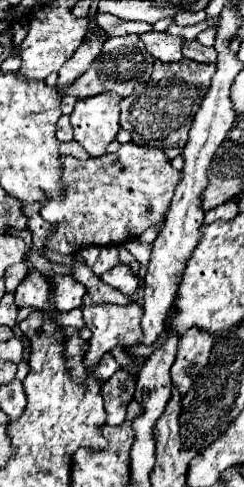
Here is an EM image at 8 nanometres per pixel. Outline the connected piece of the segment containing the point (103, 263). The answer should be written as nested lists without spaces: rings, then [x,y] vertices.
[[[107,245],[107,247],[101,247],[101,253],[99,253],[99,257],[97,257],[97,261],[95,261],[95,265],[91,267],[93,269],[93,273],[95,275],[101,275],[101,273],[105,273],[105,271],[109,271],[109,269],[113,269],[117,263],[119,263],[119,251],[117,251],[117,247],[115,245]]]

